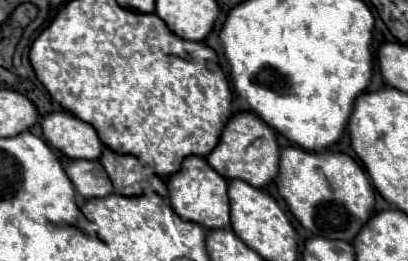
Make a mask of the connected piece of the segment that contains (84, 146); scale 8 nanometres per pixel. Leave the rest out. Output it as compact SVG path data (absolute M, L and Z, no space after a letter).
M67 111L45 115L41 128L47 143L63 151L69 159L93 161L99 159L103 151L103 143L99 141L97 131Z

